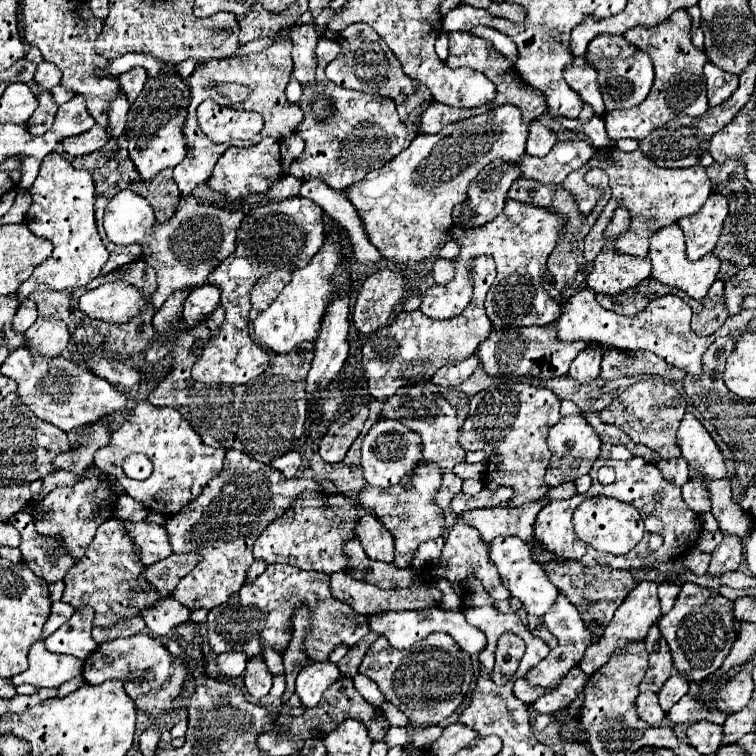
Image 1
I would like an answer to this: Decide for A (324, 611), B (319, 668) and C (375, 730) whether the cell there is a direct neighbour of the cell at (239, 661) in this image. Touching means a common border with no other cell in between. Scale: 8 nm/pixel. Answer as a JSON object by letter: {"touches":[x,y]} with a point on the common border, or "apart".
{"A":{"touches":[235,650]},"B":"apart","C":"apart"}

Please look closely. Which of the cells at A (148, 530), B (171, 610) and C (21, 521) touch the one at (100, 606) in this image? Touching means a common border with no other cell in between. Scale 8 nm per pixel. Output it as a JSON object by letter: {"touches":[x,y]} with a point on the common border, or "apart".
{"A":{"touches":[135,544]},"B":{"touches":[153,607]},"C":{"touches":[67,571]}}

